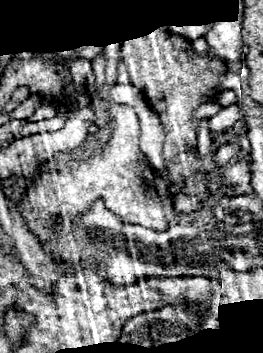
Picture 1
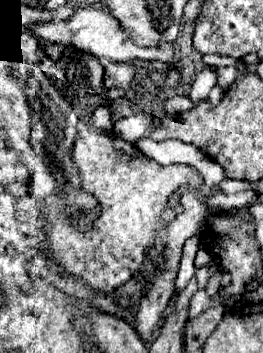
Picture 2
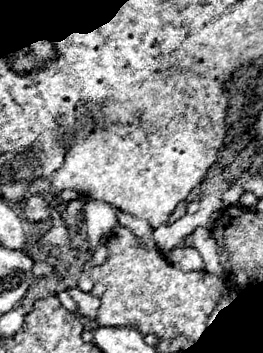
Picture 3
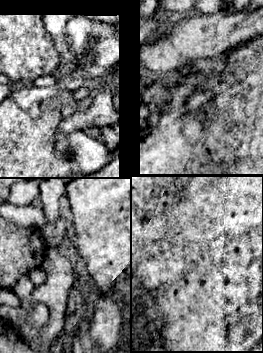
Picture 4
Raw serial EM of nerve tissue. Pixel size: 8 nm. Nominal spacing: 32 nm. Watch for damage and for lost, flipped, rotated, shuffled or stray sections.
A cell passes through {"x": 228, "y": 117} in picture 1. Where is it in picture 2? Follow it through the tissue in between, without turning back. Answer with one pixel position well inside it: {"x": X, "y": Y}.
{"x": 200, "y": 87}

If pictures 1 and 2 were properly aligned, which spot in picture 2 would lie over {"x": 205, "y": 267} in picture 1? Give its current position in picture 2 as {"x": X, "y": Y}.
{"x": 36, "y": 107}

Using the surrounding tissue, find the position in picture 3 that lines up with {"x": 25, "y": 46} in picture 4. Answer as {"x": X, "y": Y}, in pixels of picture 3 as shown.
{"x": 46, "y": 335}

